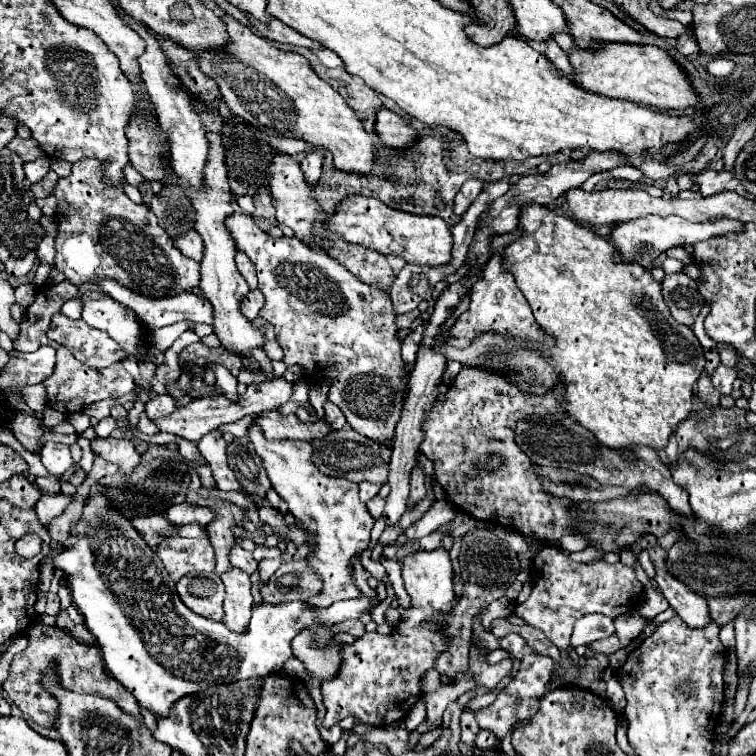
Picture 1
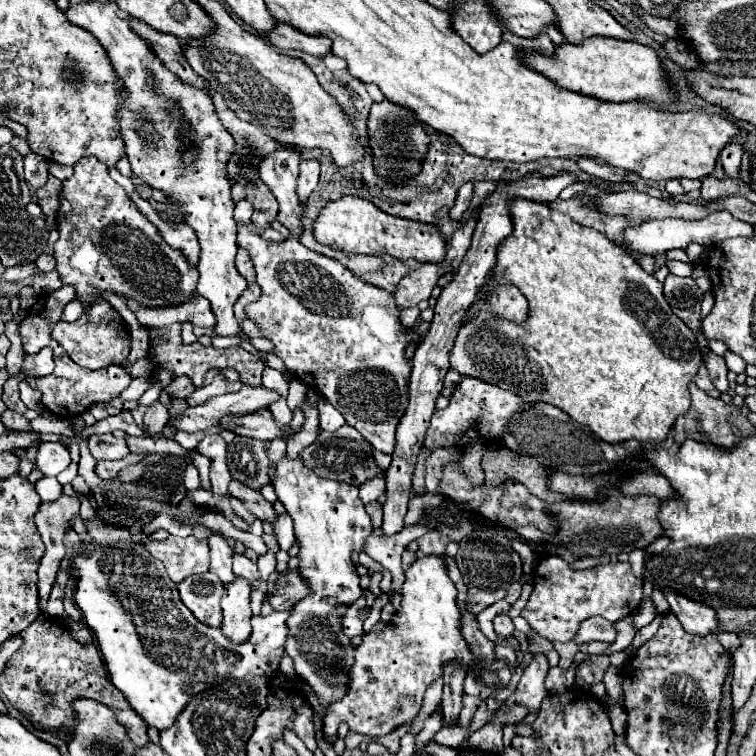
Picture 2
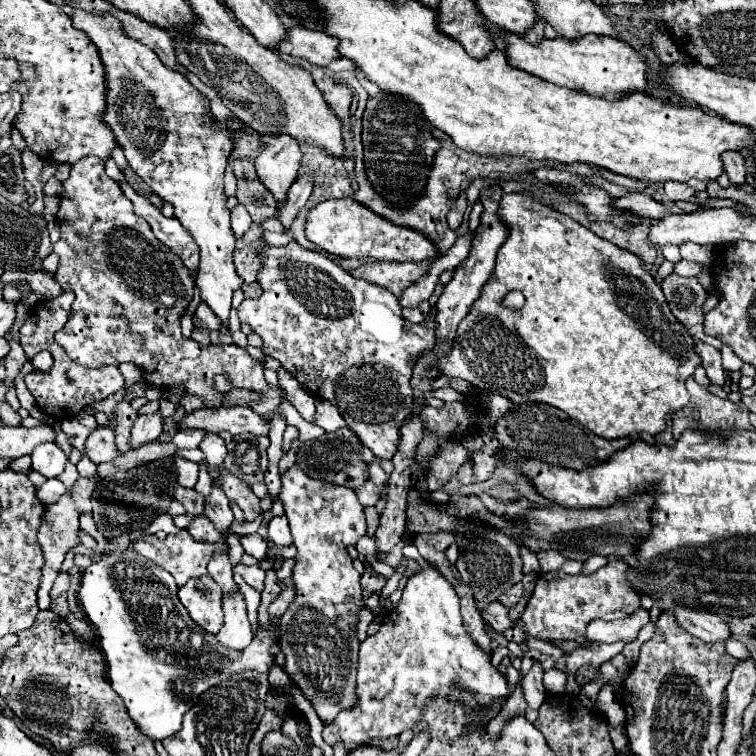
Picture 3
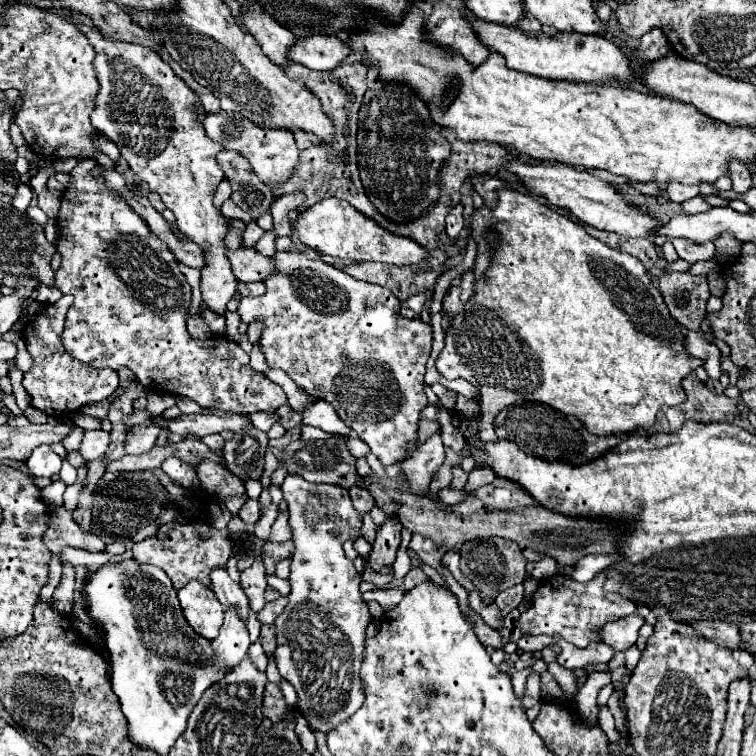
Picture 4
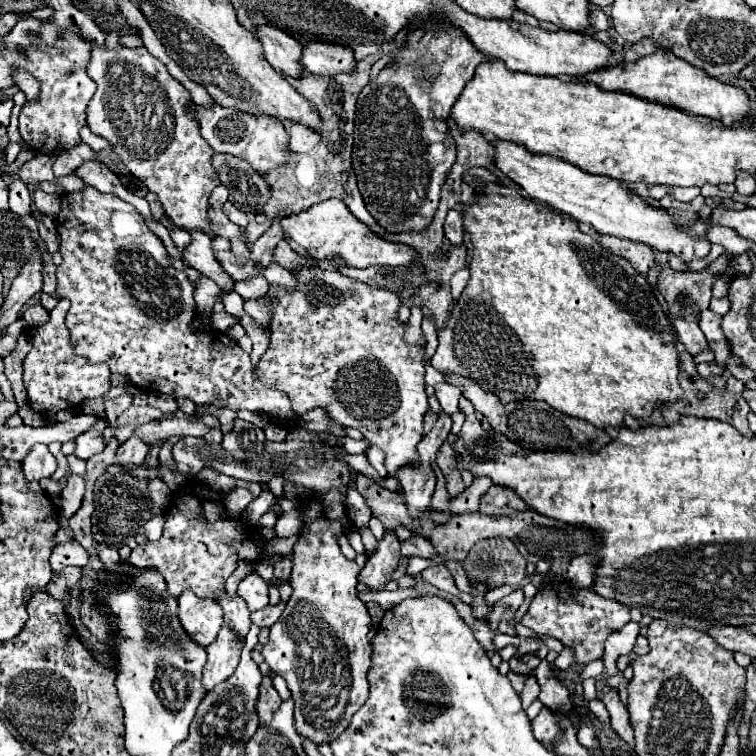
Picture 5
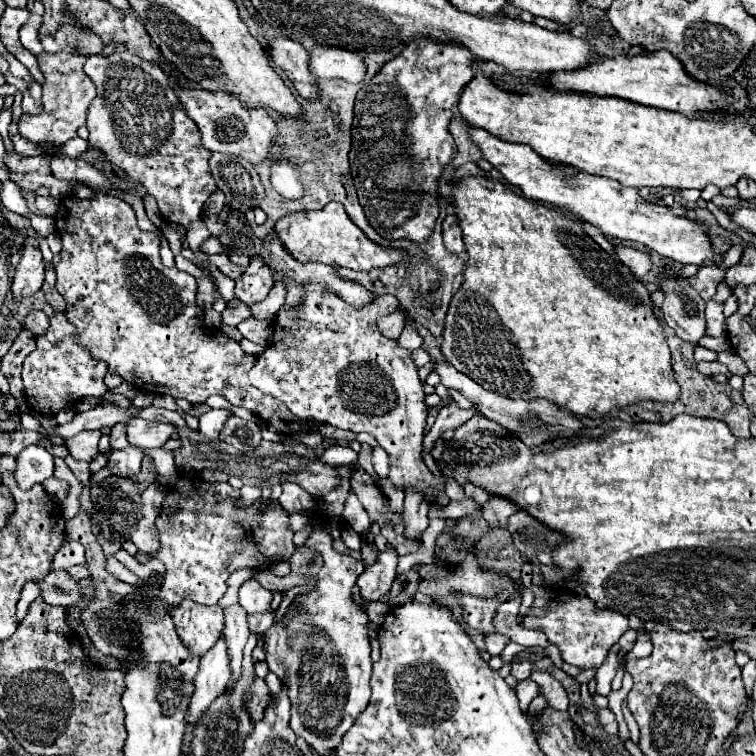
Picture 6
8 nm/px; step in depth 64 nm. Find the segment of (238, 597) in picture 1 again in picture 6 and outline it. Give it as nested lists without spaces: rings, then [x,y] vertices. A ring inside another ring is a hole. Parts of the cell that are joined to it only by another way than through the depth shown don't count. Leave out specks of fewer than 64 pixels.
[[[220,638],[202,658],[200,658],[200,668],[194,680],[194,694],[188,704],[188,732],[184,732],[184,744],[182,744],[182,754],[190,752],[190,742],[194,738],[194,726],[202,718],[202,714],[208,710],[208,706],[224,694],[226,682],[230,678],[230,664],[228,664],[228,654],[226,654],[226,644],[224,638]]]

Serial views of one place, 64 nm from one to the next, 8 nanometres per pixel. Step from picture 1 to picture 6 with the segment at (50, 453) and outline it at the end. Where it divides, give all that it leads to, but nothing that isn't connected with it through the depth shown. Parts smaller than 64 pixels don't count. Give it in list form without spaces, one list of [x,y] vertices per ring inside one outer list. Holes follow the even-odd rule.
[[[32,444],[16,458],[14,478],[22,490],[30,490],[34,484],[42,484],[54,472],[54,458],[38,444]]]

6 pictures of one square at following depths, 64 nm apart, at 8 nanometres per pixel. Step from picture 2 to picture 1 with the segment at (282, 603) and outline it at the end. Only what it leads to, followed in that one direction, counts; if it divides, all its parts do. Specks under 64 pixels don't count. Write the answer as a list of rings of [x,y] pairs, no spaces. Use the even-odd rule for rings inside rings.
[[[290,560],[282,564],[270,584],[262,588],[262,602],[282,604],[290,600],[308,600],[322,588],[320,576],[308,566],[308,560]]]

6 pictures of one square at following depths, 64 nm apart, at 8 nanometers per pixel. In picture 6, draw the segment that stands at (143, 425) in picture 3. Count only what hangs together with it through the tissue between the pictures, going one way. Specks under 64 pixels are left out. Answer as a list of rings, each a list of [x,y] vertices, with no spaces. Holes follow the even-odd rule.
[[[128,446],[126,450],[108,454],[108,468],[112,470],[112,476],[132,478],[134,474],[140,472],[142,458],[144,458],[144,454],[138,446]]]

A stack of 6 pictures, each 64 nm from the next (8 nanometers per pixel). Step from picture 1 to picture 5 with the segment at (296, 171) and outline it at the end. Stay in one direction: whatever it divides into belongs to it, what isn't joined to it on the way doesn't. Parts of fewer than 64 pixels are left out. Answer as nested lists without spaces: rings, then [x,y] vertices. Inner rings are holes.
[[[212,104],[210,108],[194,106],[196,120],[200,124],[200,134],[210,144],[214,152],[226,152],[238,156],[252,164],[256,172],[268,172],[276,166],[286,164],[288,156],[288,132],[284,130],[280,120],[272,120],[272,116],[252,116],[238,108],[224,108],[220,104]]]

